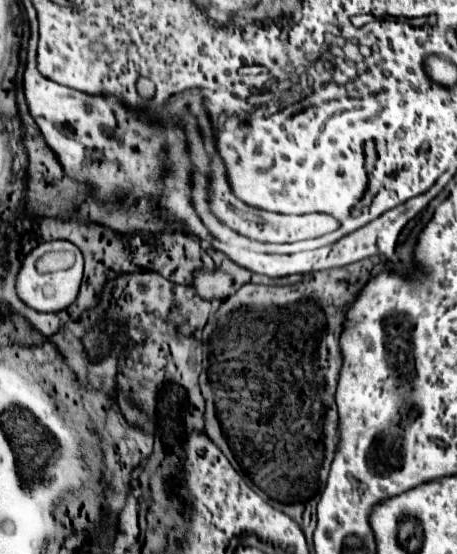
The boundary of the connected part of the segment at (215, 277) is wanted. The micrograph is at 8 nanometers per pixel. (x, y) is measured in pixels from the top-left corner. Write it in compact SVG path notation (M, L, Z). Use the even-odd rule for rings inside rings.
M217 270L199 272L199 276L195 278L197 292L201 294L201 298L205 298L209 302L225 300L229 296L231 286L233 286L231 276L225 276L223 272L217 272Z

